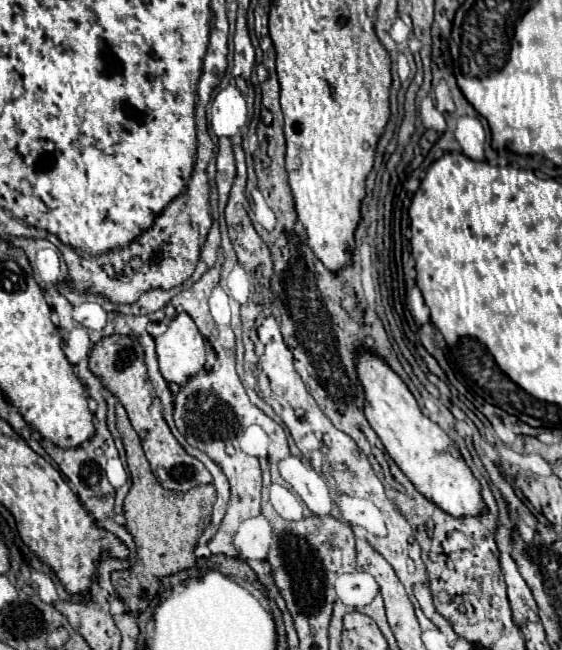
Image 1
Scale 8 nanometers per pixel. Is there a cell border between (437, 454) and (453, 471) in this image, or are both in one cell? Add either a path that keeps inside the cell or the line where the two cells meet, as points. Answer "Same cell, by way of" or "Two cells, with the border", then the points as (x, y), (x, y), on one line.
Same cell, by way of (444, 463)

